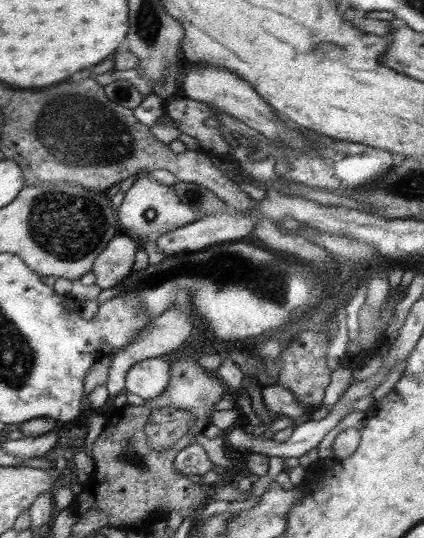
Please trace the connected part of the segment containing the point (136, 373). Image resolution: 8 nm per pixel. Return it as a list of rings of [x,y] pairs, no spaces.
[[[163,357],[142,359],[127,372],[124,393],[154,399],[166,389],[170,376],[170,364]]]

